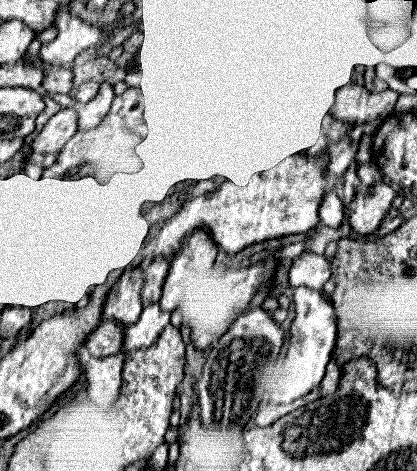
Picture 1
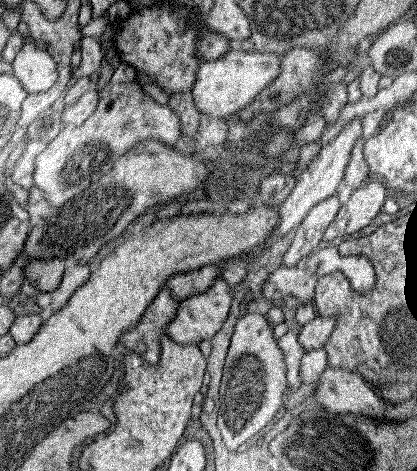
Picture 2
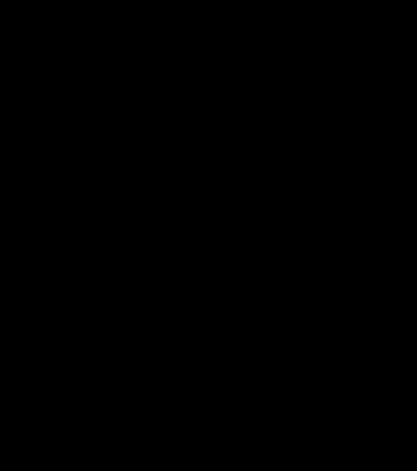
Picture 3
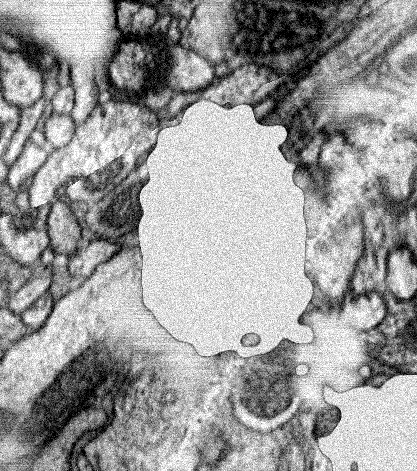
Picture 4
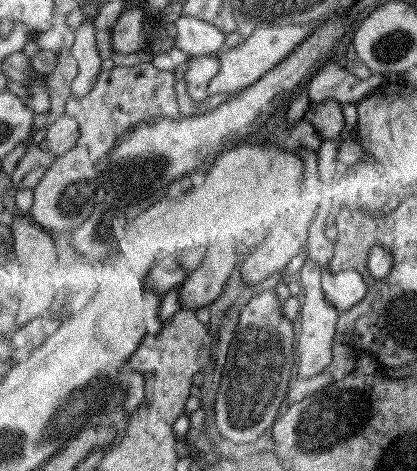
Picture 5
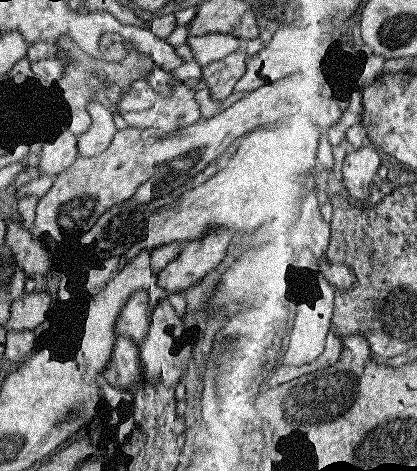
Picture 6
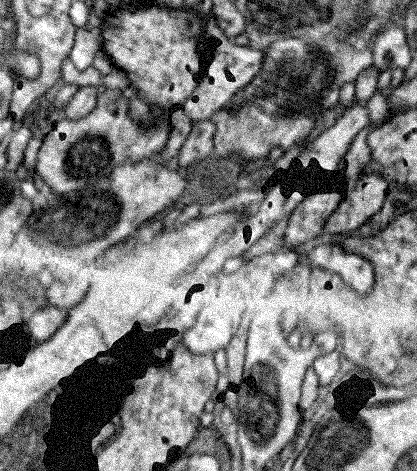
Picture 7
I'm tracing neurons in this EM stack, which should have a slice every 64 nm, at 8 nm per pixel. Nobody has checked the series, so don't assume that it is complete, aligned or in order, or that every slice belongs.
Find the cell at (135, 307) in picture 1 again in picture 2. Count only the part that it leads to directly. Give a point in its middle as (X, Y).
(184, 285)

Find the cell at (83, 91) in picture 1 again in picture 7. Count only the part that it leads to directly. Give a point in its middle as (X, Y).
(68, 91)

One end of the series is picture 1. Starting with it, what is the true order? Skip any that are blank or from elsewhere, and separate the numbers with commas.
1, 6, 5, 4, 2, 7

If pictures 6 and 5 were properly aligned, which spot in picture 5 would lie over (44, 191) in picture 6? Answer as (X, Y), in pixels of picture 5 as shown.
(44, 177)

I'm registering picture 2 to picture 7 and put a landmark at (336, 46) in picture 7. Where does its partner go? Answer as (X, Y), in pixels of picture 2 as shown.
(343, 46)

